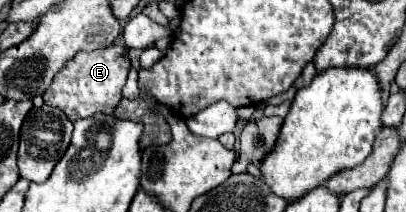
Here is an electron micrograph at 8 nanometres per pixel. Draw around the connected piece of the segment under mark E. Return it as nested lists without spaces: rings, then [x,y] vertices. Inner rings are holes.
[[[112,44],[104,49],[78,53],[72,57],[72,61],[68,61],[68,65],[64,65],[64,69],[60,69],[52,85],[44,91],[44,103],[62,109],[70,121],[84,119],[94,113],[110,115],[122,99],[122,87],[126,83],[130,67],[132,63],[124,46]]]

